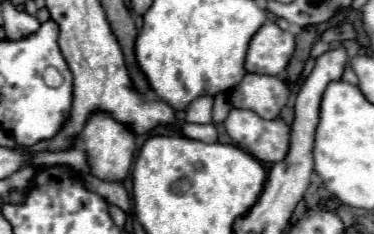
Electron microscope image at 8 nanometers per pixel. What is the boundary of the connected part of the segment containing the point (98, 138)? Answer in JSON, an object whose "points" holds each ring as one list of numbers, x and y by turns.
{"points":[[97,111,97,113,91,113,87,123,85,123,85,129,81,133,81,149,87,153,89,157,89,165,91,165,91,173,99,179,119,179,123,181,127,175,129,175,129,169,131,169,131,163,133,163,133,153,137,149,135,145,135,133,119,123,117,119,113,119,109,113,105,111]]}

